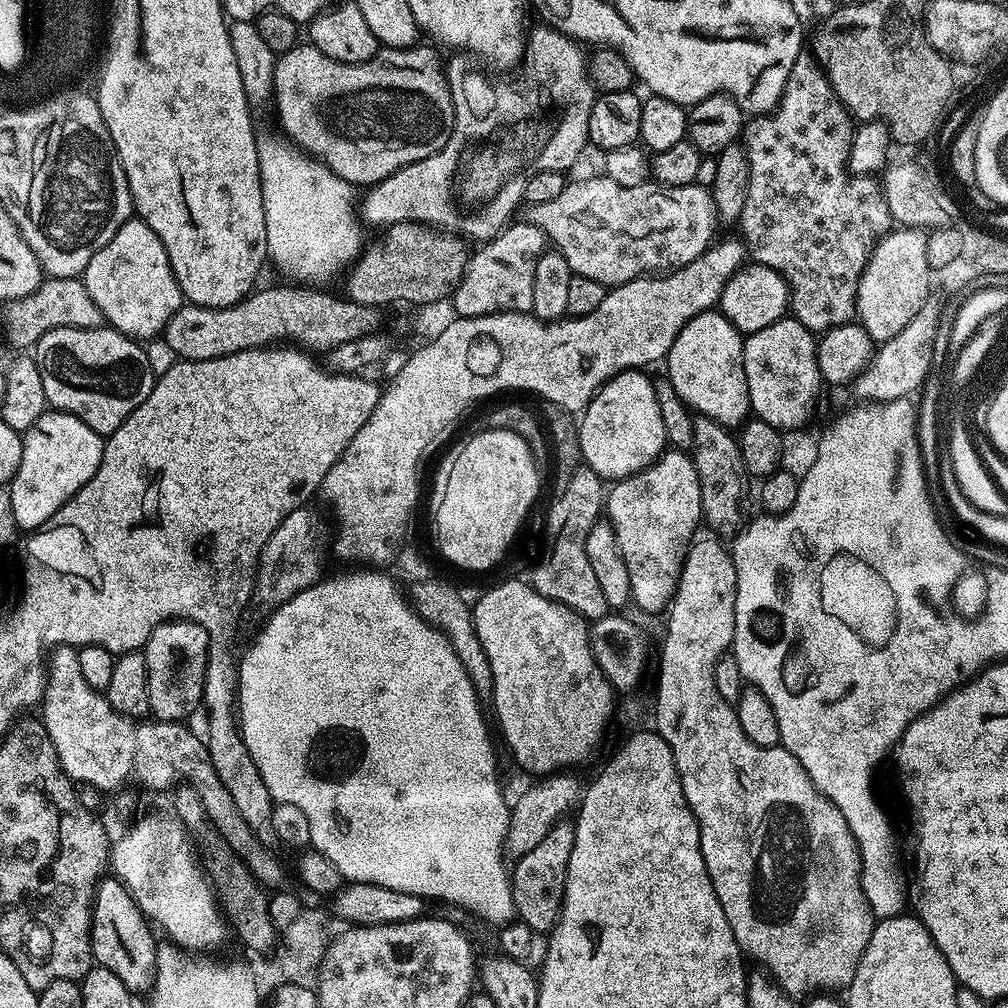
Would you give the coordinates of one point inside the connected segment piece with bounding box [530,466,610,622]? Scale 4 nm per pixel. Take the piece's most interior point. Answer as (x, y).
(563, 574)

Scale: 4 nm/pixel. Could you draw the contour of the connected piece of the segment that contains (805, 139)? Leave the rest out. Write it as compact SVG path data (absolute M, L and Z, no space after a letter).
M802 50L790 70L790 78L786 78L786 86L782 98L770 112L765 112L762 116L751 117L745 123L742 133L742 147L748 166L750 168L750 186L746 190L746 206L742 206L742 214L738 221L739 235L744 241L747 255L755 263L765 264L767 268L772 268L776 273L788 283L790 293L790 312L794 319L802 326L806 326L813 334L823 334L830 328L837 328L840 324L847 324L856 316L856 295L862 274L868 265L868 259L872 257L872 252L876 245L893 231L894 221L890 214L890 206L884 197L884 189L879 179L872 176L853 176L848 171L848 152L852 148L852 133L854 131L854 120L844 103L836 96L836 91L832 89L832 83L828 81L824 74L824 69L820 67L815 55L811 51Z

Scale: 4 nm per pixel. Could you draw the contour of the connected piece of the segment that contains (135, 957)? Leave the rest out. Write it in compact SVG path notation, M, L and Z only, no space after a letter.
M119 878L101 879L96 886L96 899L92 906L92 958L99 967L118 974L122 982L133 994L151 993L152 983L156 980L156 945L157 937L152 937L153 925L150 923L144 911L136 904L135 898L128 893L124 881Z

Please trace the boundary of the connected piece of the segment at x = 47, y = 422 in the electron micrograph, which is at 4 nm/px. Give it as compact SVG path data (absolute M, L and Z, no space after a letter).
M55 410L43 412L23 437L22 466L10 481L8 497L17 529L35 530L45 527L52 515L94 478L102 462L104 440L86 422Z

